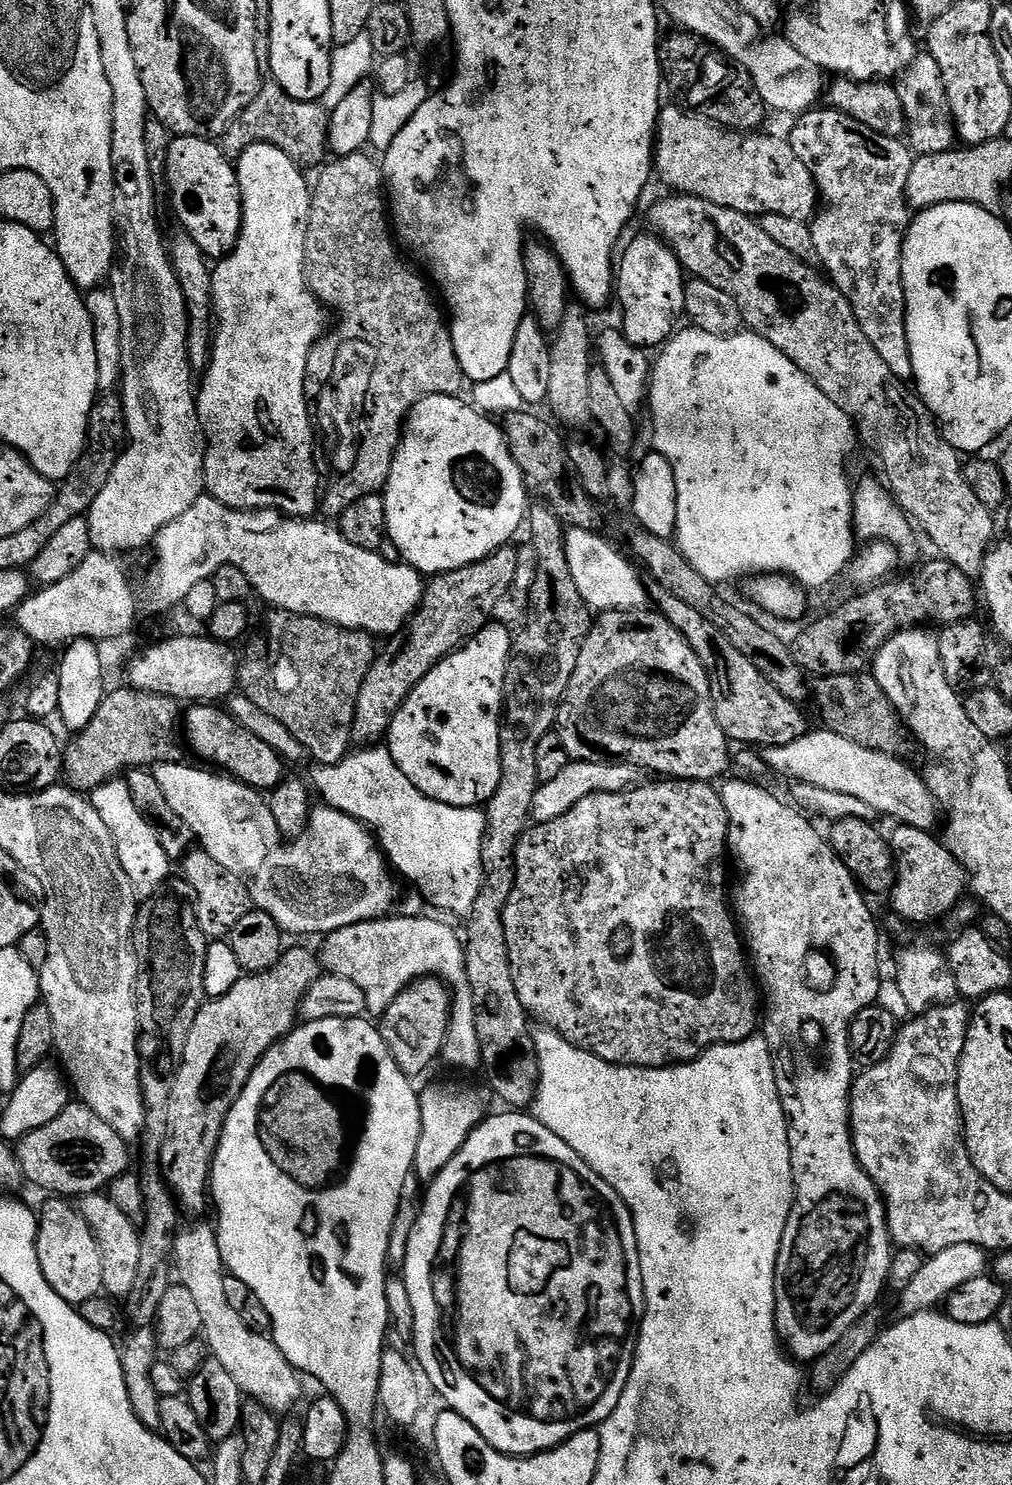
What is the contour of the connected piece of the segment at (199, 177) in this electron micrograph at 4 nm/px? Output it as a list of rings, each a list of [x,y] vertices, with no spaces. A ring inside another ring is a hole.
[[[176,136],[168,151],[167,195],[172,195],[172,208],[184,226],[183,231],[198,242],[209,261],[219,262],[236,249],[236,243],[244,221],[244,207],[240,183],[236,177],[235,163],[219,143],[211,139],[203,140],[197,136]]]

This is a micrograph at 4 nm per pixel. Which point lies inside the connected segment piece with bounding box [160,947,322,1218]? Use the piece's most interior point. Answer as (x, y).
(231, 1033)

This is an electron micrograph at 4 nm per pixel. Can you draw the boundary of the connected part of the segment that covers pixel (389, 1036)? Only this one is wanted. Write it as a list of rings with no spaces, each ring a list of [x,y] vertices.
[[[425,976],[413,980],[403,992],[398,994],[398,998],[394,998],[394,1002],[390,1002],[390,1006],[379,1017],[378,1027],[394,1062],[398,1062],[398,1066],[408,1077],[417,1078],[416,1076],[422,1075],[435,1060],[441,1059],[450,1021],[452,1021],[452,993],[448,985],[437,977]]]

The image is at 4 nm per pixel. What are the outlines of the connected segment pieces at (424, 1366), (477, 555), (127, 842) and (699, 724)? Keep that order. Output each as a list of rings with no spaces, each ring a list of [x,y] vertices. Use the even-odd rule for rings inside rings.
[[[520,1110],[504,1111],[508,1112],[502,1113],[501,1116],[492,1114],[485,1118],[484,1121],[472,1131],[470,1138],[466,1138],[466,1142],[458,1150],[458,1154],[454,1154],[454,1158],[451,1162],[449,1162],[427,1185],[428,1193],[424,1196],[424,1205],[421,1206],[420,1213],[417,1214],[416,1221],[412,1224],[412,1233],[408,1236],[408,1245],[404,1248],[404,1272],[402,1271],[402,1278],[406,1282],[406,1291],[410,1293],[410,1302],[414,1305],[415,1330],[412,1336],[414,1341],[416,1340],[417,1357],[415,1356],[415,1359],[418,1361],[419,1371],[423,1373],[426,1380],[426,1375],[428,1375],[428,1380],[436,1387],[437,1394],[448,1403],[445,1405],[447,1405],[451,1411],[457,1412],[462,1418],[466,1418],[470,1421],[478,1430],[478,1434],[482,1434],[482,1438],[486,1438],[486,1442],[490,1446],[494,1446],[498,1451],[504,1452],[507,1456],[534,1456],[538,1452],[549,1452],[549,1450],[556,1448],[562,1442],[566,1442],[571,1436],[578,1434],[582,1430],[596,1428],[604,1424],[606,1418],[610,1418],[610,1414],[614,1414],[614,1406],[618,1406],[618,1398],[622,1398],[622,1392],[626,1390],[626,1382],[630,1378],[634,1354],[636,1353],[636,1339],[640,1337],[640,1324],[644,1321],[646,1303],[644,1301],[642,1266],[640,1265],[640,1247],[638,1246],[636,1231],[634,1230],[632,1211],[628,1209],[624,1199],[618,1197],[617,1200],[608,1200],[608,1198],[600,1192],[600,1188],[596,1186],[600,1175],[565,1141],[563,1141],[562,1146],[558,1148],[558,1154],[556,1154],[556,1156],[550,1160],[550,1164],[548,1164],[548,1162],[546,1162],[546,1156],[550,1154],[550,1144],[548,1144],[548,1142],[550,1142],[551,1130],[540,1120],[537,1120],[535,1115],[525,1114]],[[594,1196],[596,1196],[596,1202],[598,1202],[600,1210],[606,1206],[606,1230],[600,1230],[600,1232],[604,1232],[604,1234],[596,1232],[596,1230],[598,1230],[598,1228],[596,1228],[596,1222],[592,1222],[594,1228],[590,1228],[590,1230],[586,1232],[586,1244],[584,1244],[584,1248],[580,1250],[580,1228],[582,1228],[582,1222],[580,1222],[580,1220],[582,1220],[582,1214],[584,1214],[584,1212],[594,1212],[594,1210],[592,1210]]]
[[[459,395],[427,396],[413,406],[382,493],[387,504],[387,539],[404,555],[403,563],[429,577],[476,564],[505,547],[511,541],[508,539],[522,528],[530,511],[528,483],[512,457],[503,427],[460,399]]]
[[[115,778],[100,785],[90,794],[94,810],[102,814],[102,822],[106,822],[106,830],[114,838],[114,846],[118,850],[118,862],[122,862],[122,870],[126,870],[126,878],[136,887],[141,897],[147,898],[161,891],[160,883],[168,876],[170,862],[166,858],[166,850],[162,850],[162,842],[158,842],[156,828],[134,806],[127,781]]]
[[[601,611],[595,617],[590,634],[582,646],[582,654],[578,654],[578,666],[574,666],[574,678],[570,678],[570,686],[566,690],[564,700],[560,704],[558,735],[568,747],[568,755],[572,760],[611,760],[622,764],[633,764],[645,773],[657,772],[657,777],[673,780],[702,780],[716,782],[719,776],[727,777],[728,763],[733,763],[733,753],[728,753],[730,741],[728,735],[718,726],[716,707],[712,701],[712,681],[710,673],[700,660],[698,654],[686,642],[686,638],[675,626],[661,615],[659,611]]]

